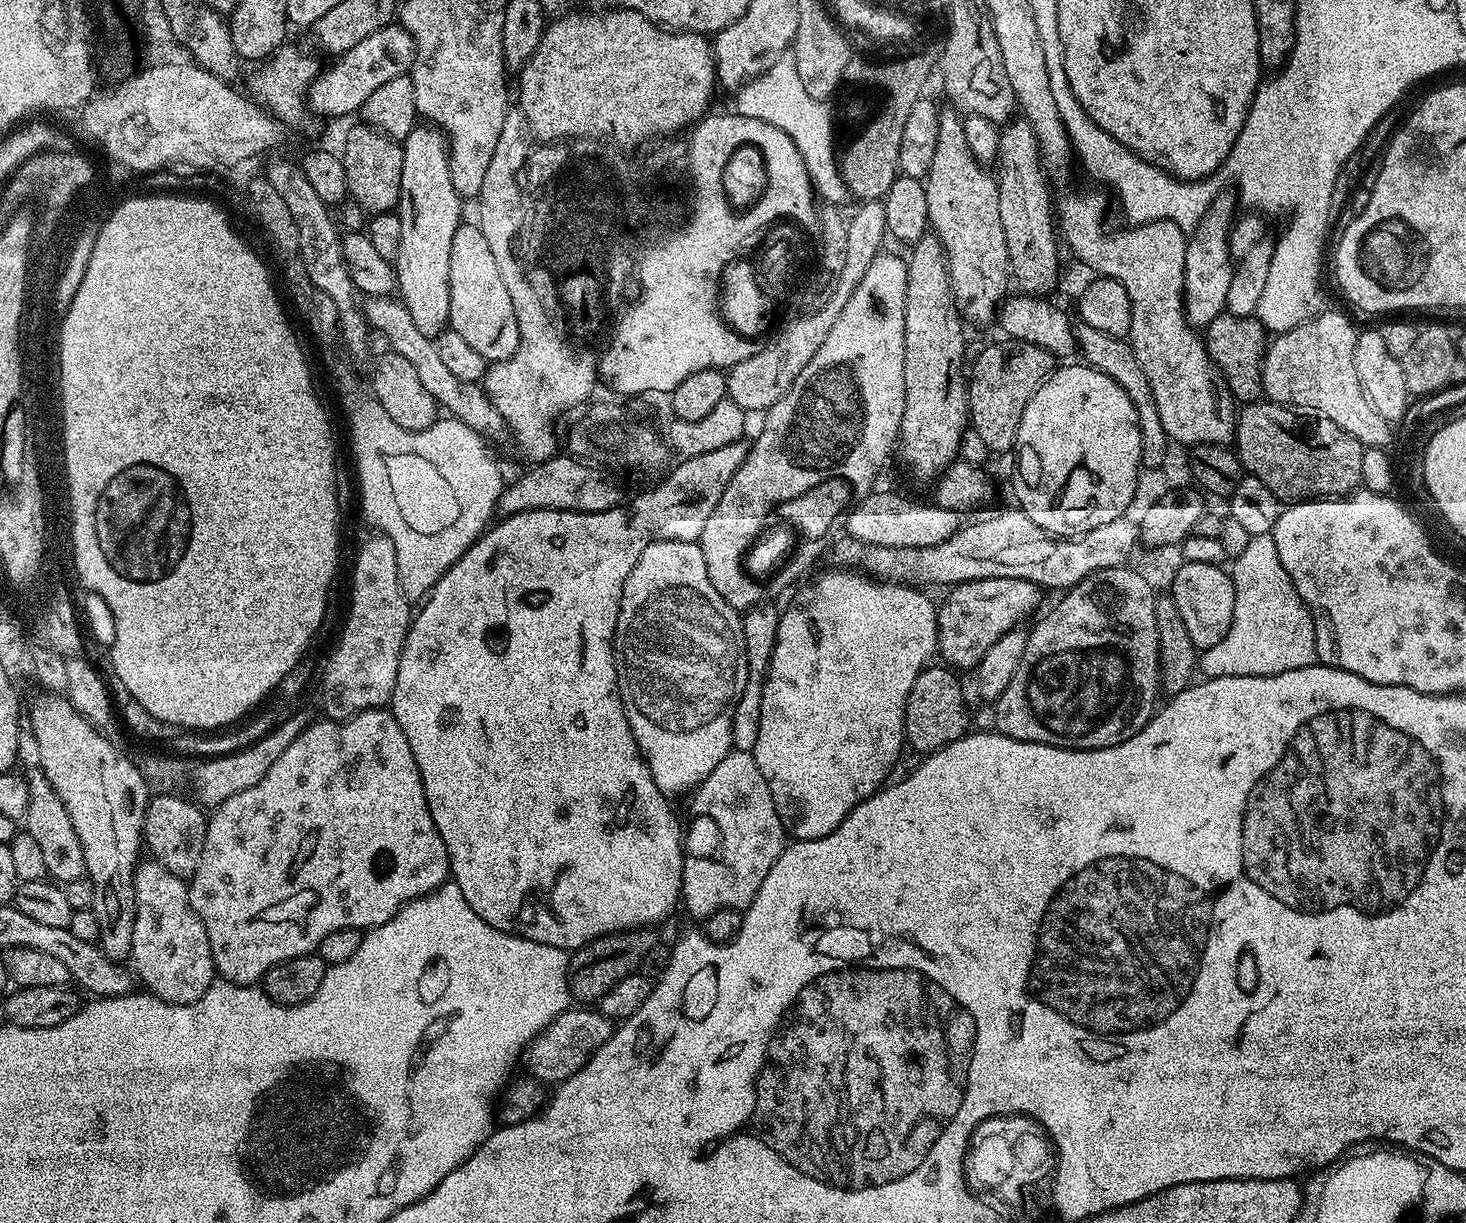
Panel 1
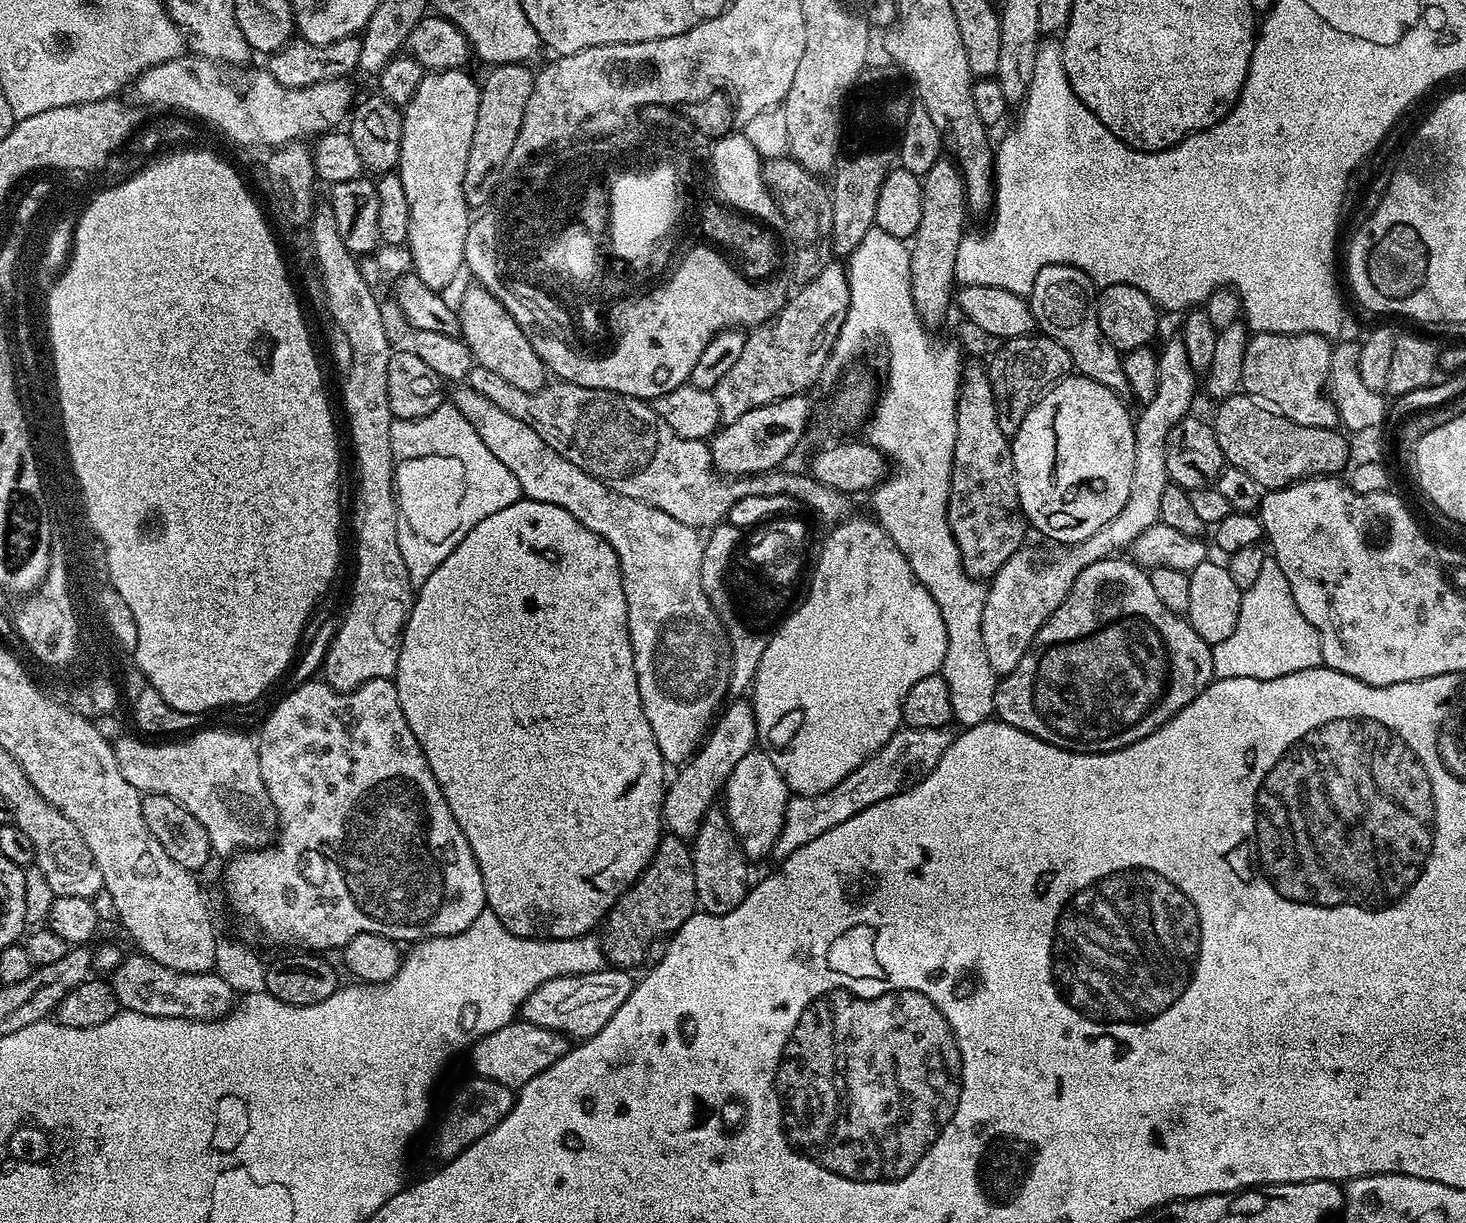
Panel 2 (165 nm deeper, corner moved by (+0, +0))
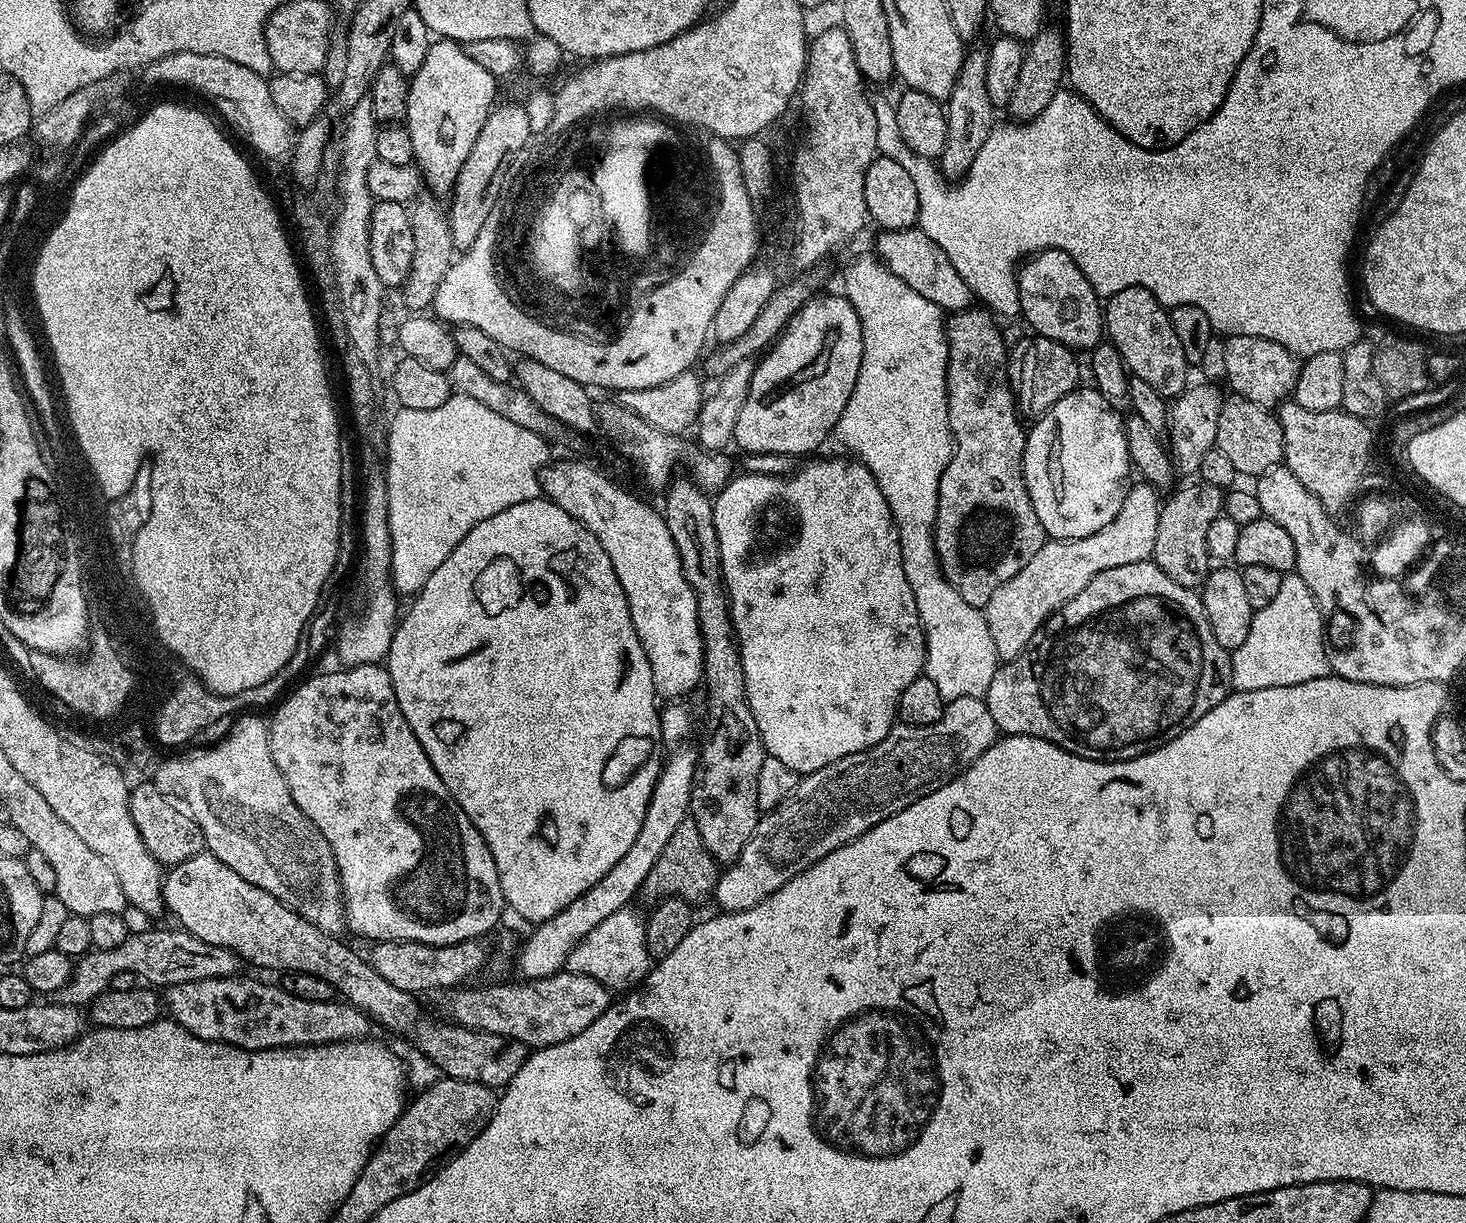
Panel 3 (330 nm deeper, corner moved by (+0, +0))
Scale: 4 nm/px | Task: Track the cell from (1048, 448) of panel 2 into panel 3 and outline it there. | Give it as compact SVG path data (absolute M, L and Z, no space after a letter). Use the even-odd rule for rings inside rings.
M1077 387L1076 391L1067 392L1061 400L1054 402L1054 406L1050 406L1047 414L1041 416L1039 420L1031 425L1032 428L1027 433L1024 442L1024 481L1026 482L1026 490L1030 494L1030 502L1034 502L1034 514L1038 514L1038 522L1042 522L1045 533L1053 540L1077 540L1102 530L1102 526L1106 526L1106 522L1110 522L1114 518L1114 514L1118 514L1118 510L1122 510L1122 502L1126 491L1124 479L1127 478L1128 472L1130 473L1130 461L1126 450L1126 434L1124 433L1122 416L1119 416L1112 409L1115 408L1113 401L1107 400L1100 392L1096 391L1095 387L1084 387Z

